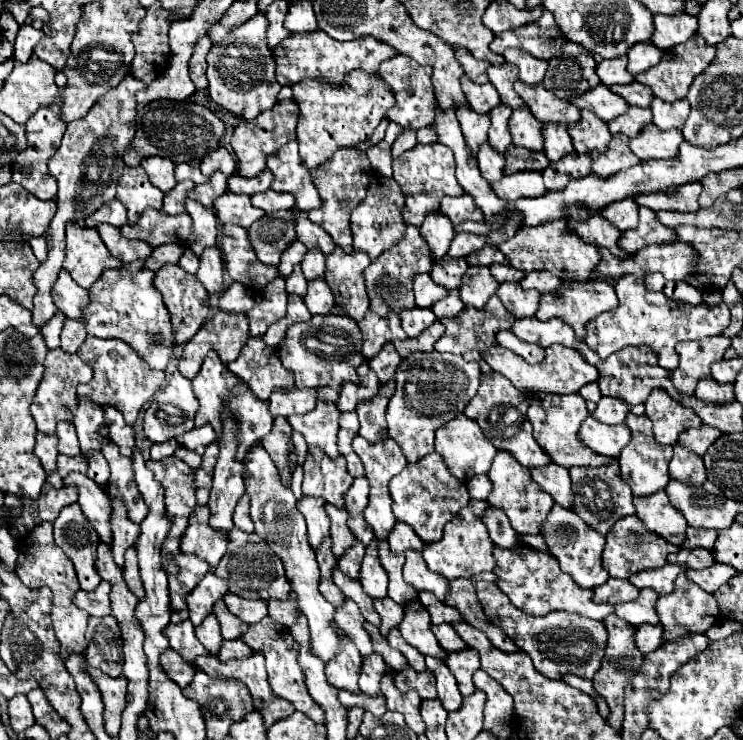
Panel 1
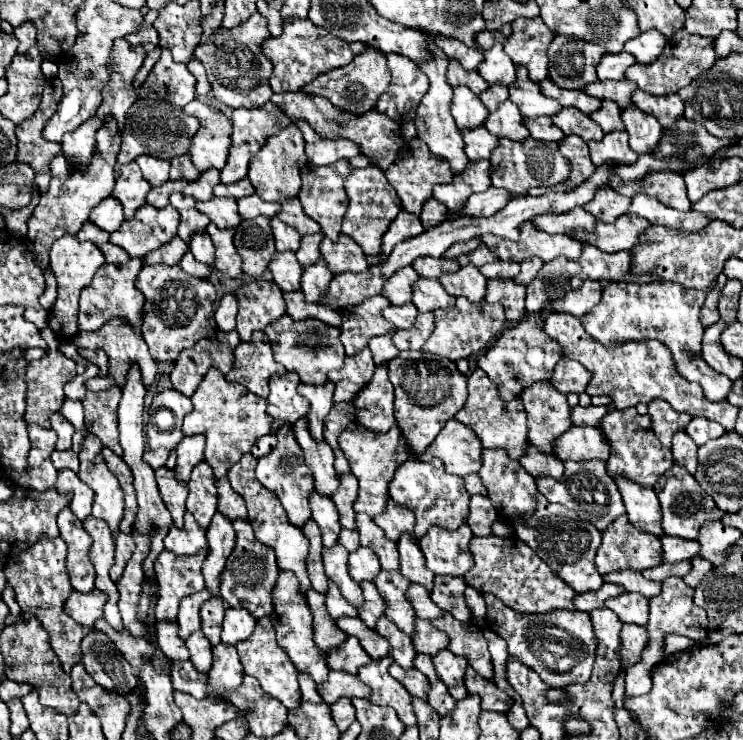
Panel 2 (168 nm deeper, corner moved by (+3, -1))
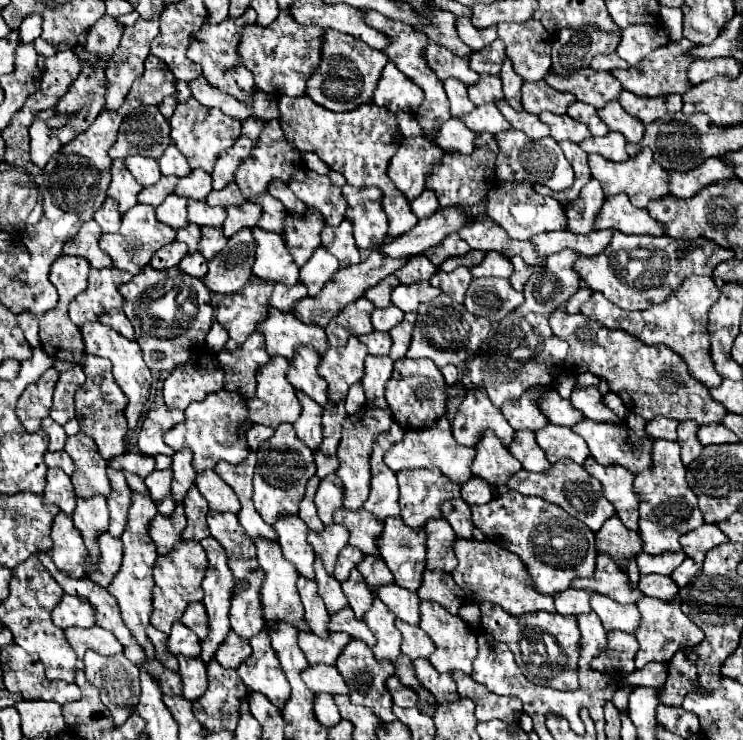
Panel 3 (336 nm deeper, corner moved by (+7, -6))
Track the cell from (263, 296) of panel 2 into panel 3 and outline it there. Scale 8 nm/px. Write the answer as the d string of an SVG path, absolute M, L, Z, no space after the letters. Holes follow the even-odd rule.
M250 283L236 295L228 295L218 303L216 321L228 331L230 339L244 343L256 331L256 325L266 319L270 295L270 283Z

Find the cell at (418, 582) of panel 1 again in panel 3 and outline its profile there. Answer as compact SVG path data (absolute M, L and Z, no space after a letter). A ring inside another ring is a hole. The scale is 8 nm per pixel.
M386 519L384 535L380 535L380 557L392 571L396 585L416 591L422 583L422 573L426 569L426 531L412 531L410 527L404 527L402 519Z

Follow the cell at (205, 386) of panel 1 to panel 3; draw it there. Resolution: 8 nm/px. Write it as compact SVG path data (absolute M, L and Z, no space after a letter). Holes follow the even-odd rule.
M218 391L208 395L204 401L190 403L188 409L184 411L186 419L172 427L164 435L164 443L168 443L174 451L180 451L188 447L194 453L194 469L204 471L204 469L214 469L218 461L228 461L228 463L240 463L248 453L248 443L246 443L246 431L254 425L248 417L246 401L232 393L232 391Z

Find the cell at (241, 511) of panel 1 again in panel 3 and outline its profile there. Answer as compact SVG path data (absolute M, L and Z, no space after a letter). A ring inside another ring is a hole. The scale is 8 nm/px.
M200 471L196 479L196 489L208 501L212 511L220 511L220 513L226 513L226 511L238 513L240 511L236 493L214 471Z

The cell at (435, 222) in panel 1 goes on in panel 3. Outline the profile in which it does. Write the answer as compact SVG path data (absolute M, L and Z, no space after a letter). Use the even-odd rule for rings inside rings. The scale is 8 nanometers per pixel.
M424 189L422 195L416 197L416 199L410 203L410 207L412 207L412 213L414 213L418 219L424 219L424 217L430 217L432 213L436 213L436 209L438 209L440 205L436 203L436 195L432 195L432 191Z

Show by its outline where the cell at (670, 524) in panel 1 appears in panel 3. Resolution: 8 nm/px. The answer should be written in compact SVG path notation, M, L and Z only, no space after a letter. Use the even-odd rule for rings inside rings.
M588 457L584 461L584 469L602 483L604 497L614 505L620 521L628 529L636 531L640 501L638 501L638 495L634 493L634 485L632 485L634 475L624 471L624 467L604 467L604 465L596 463L592 457Z

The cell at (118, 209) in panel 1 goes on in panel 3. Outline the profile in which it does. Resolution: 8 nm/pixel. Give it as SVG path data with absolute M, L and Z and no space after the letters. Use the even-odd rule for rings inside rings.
M106 199L104 205L96 211L94 219L102 227L104 233L114 233L120 227L120 219L122 219L122 215L120 215L120 211L116 207L116 201L114 199Z

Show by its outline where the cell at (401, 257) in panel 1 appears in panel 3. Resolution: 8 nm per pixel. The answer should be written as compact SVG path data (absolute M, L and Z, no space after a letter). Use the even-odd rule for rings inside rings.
M308 95L302 97L280 97L280 125L288 143L292 143L300 153L316 153L332 171L338 171L346 177L352 187L378 187L382 189L382 207L388 215L388 235L398 237L410 231L418 219L410 211L408 199L392 187L392 181L386 175L386 167L400 147L402 133L396 121L396 115L388 115L384 107L376 107L376 103L364 103L346 113L334 113L320 105L316 105Z

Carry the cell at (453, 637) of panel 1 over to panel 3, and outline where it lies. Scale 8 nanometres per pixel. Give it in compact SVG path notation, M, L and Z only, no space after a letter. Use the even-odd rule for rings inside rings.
M396 619L396 629L402 633L400 651L404 655L408 655L412 661L418 657L430 657L432 651L436 649L432 639L428 639L428 635L420 627L412 627L412 625Z

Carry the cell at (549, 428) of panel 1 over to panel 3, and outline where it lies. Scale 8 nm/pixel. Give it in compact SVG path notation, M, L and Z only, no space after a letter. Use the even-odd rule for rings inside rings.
M536 385L528 391L524 391L524 395L520 395L520 399L514 399L512 403L504 403L504 407L500 407L502 415L514 429L538 431L548 425L546 417L542 415L542 411L536 405L536 399L542 391L544 391L544 385Z

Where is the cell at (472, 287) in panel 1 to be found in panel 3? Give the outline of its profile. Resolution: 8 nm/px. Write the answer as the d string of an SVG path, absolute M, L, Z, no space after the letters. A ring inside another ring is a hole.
M456 267L452 273L438 269L436 275L432 275L432 279L430 279L430 283L434 287L442 289L452 301L458 301L458 303L462 303L470 281L472 281L472 275L470 275L468 267Z

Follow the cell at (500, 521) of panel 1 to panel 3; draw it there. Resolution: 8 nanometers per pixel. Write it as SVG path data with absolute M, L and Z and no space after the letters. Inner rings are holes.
M448 499L440 509L444 511L444 519L452 525L458 537L464 537L464 539L472 537L472 527L474 527L472 513L464 499Z

